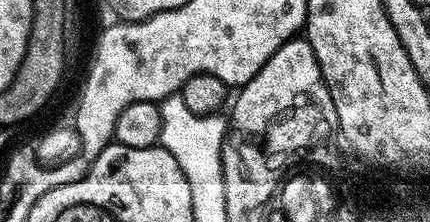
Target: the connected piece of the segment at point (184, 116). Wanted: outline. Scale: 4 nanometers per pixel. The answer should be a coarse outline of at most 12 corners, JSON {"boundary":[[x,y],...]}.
{"boundary":[[179,93],[159,103],[159,145],[185,176],[204,206],[226,204],[219,113],[195,115]]}

